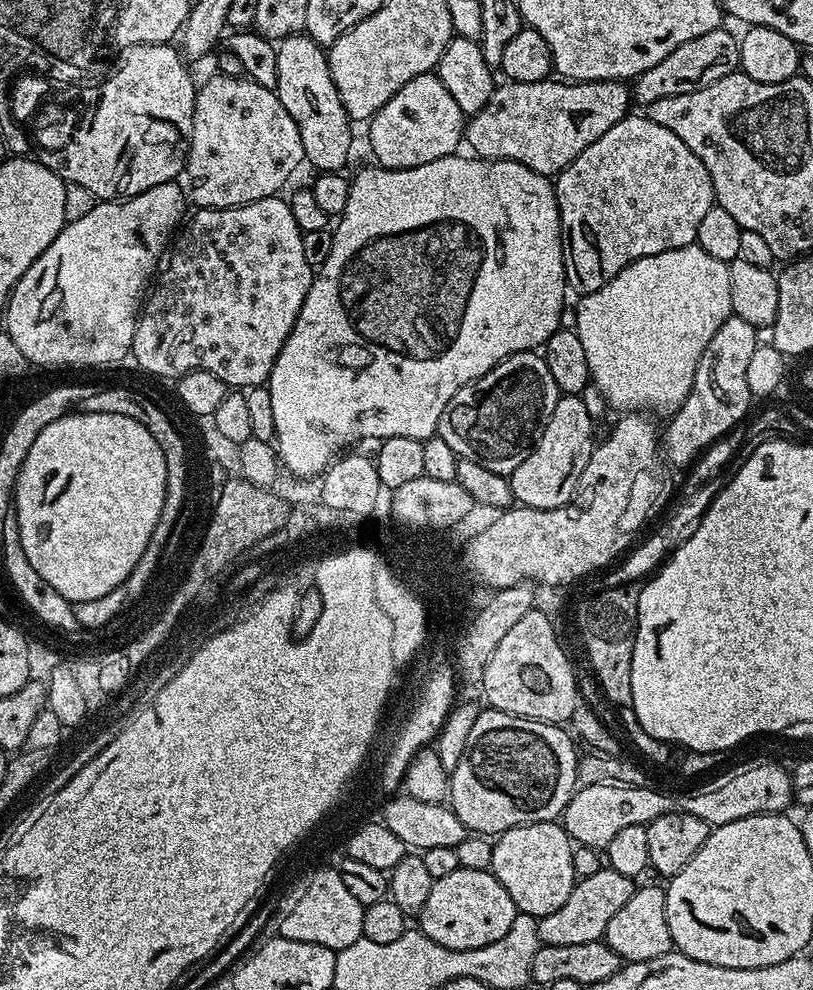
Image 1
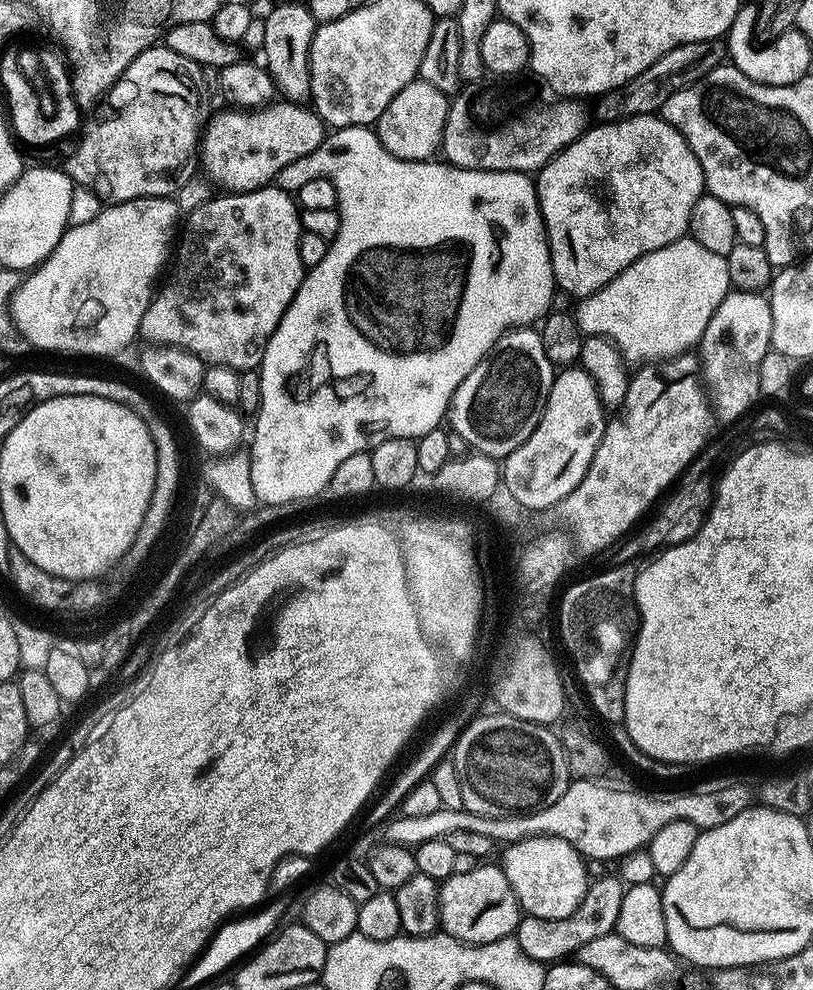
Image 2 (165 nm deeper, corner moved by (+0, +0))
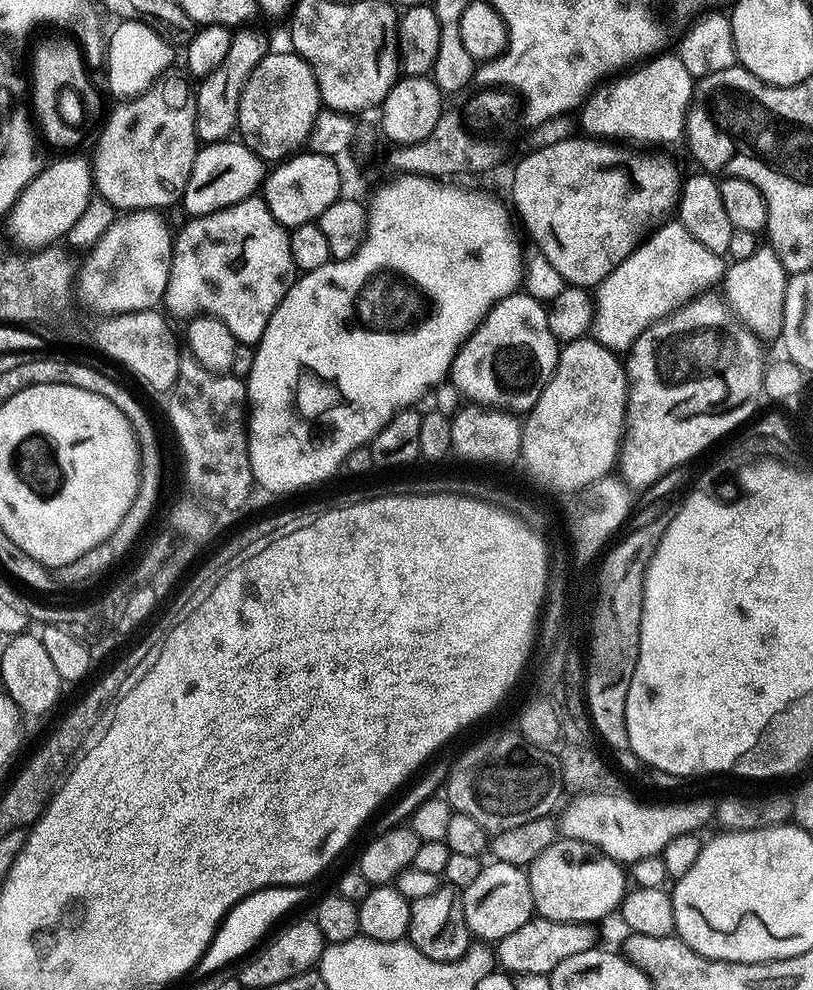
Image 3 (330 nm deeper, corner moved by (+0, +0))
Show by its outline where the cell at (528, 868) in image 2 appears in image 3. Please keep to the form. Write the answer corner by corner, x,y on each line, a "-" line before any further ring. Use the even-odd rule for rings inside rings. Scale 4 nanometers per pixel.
557,838
550,846
546,846
546,850
542,850
542,854
538,854
538,858
534,858
532,864
527,865
526,871
535,915
554,922
578,922
579,924
600,922
603,916
608,916
611,912
613,915
619,909
626,891
625,869
594,846
577,840

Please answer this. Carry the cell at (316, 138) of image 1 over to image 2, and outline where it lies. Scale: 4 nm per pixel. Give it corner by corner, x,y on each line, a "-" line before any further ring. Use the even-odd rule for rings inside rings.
307,3
280,4
268,12
264,20
264,60
267,70
276,81
279,91
285,92
292,102
304,102
312,95
308,51
316,33
318,21
312,16

